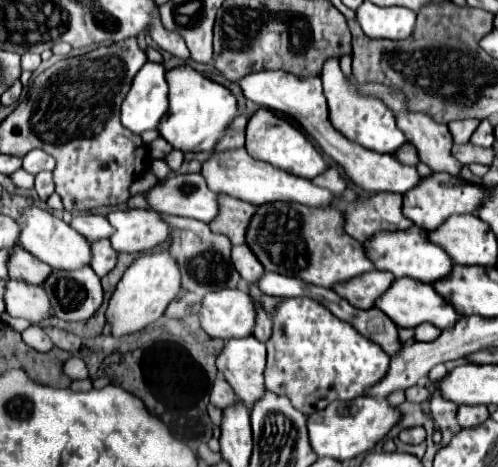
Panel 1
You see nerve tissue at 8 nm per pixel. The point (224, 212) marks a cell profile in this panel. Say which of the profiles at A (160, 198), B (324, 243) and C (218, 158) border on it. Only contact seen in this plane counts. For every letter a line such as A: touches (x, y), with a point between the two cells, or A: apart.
A: touches (216, 209)
B: touches (248, 224)
C: touches (237, 198)

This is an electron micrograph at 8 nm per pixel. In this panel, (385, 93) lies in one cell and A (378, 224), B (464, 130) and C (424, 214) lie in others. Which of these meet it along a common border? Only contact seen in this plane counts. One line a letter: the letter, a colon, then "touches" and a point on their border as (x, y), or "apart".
A: apart
B: touches (451, 134)
C: touches (446, 172)

